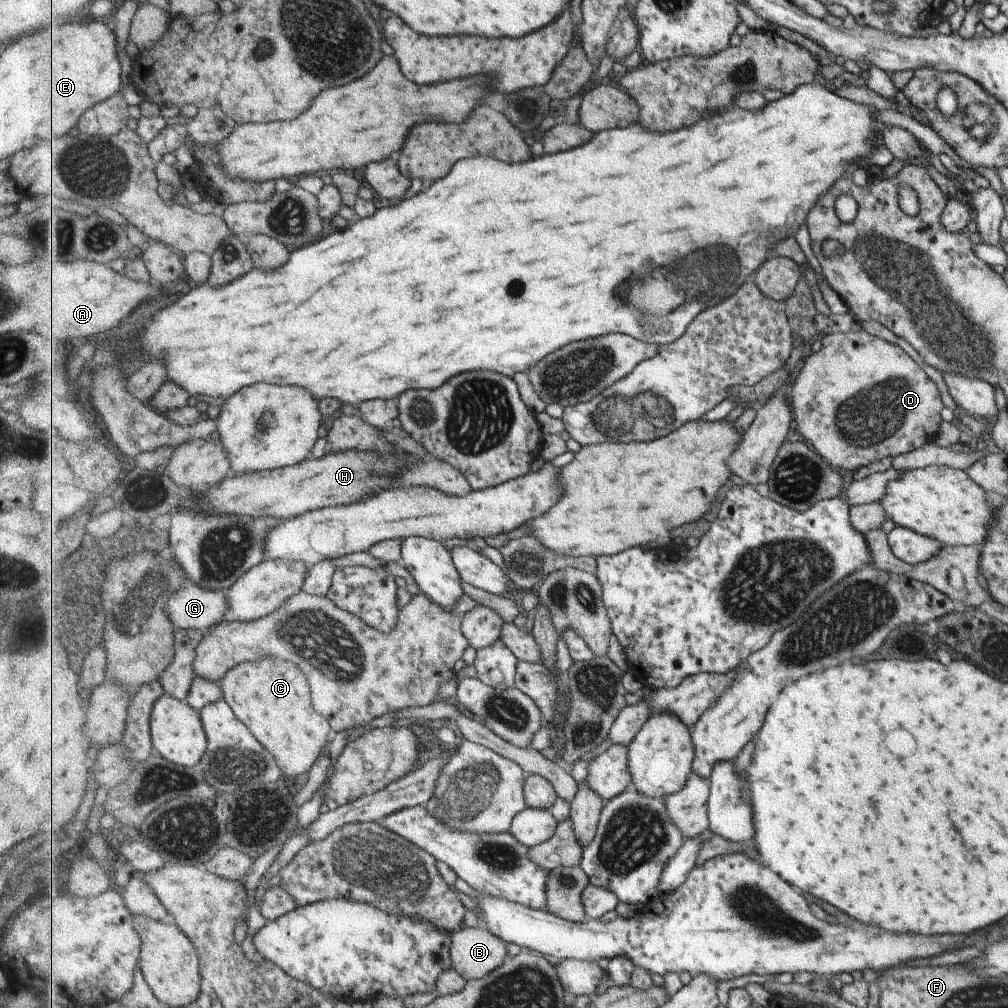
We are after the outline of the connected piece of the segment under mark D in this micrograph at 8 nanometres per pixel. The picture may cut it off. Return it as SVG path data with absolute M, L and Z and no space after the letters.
M852 331L845 333L829 333L823 334L819 337L821 341L821 348L818 352L806 352L805 364L800 369L794 385L792 386L792 405L797 432L809 442L813 447L813 451L826 464L829 464L831 469L835 471L847 470L847 472L857 471L860 467L866 466L872 462L879 461L885 457L895 457L904 453L909 453L911 450L920 448L923 444L933 440L937 433L938 427L942 422L940 418L940 410L944 407L939 398L935 384L927 378L922 372L921 368L917 366L905 352L902 351L901 346L896 344L889 344L885 340L870 336L864 331Z

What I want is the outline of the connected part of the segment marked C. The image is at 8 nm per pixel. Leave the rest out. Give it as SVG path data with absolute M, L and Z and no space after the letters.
M265 656L260 661L250 661L235 666L219 683L223 699L236 712L237 717L254 733L254 736L274 755L281 771L287 777L297 778L311 770L315 760L321 756L323 746L332 739L333 731L329 720L321 715L312 704L312 690L308 676L295 662Z

